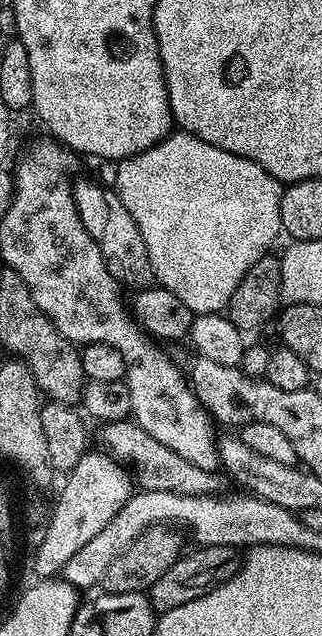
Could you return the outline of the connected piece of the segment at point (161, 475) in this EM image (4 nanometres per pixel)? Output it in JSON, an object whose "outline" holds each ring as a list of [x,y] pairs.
{"outline":[[[132,420],[112,421],[102,426],[101,441],[103,446],[117,461],[125,464],[131,471],[136,484],[142,489],[169,491],[177,495],[209,497],[228,492],[228,478],[219,471],[205,471],[205,467],[193,467],[189,459],[181,459],[177,451],[157,443],[148,432]]]}

